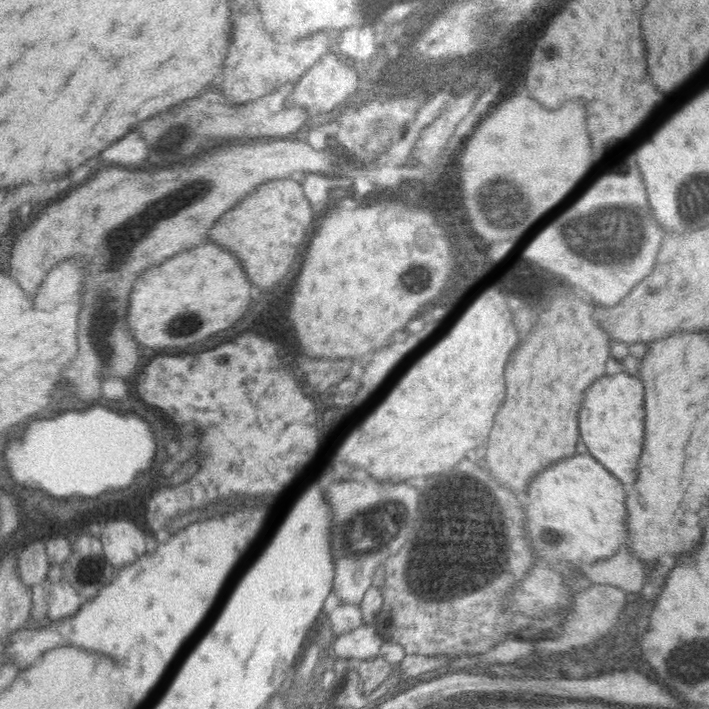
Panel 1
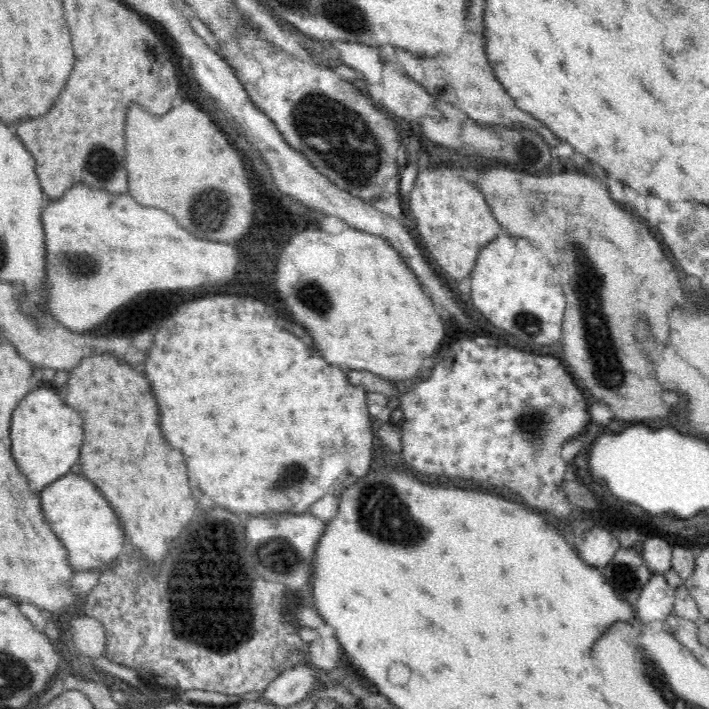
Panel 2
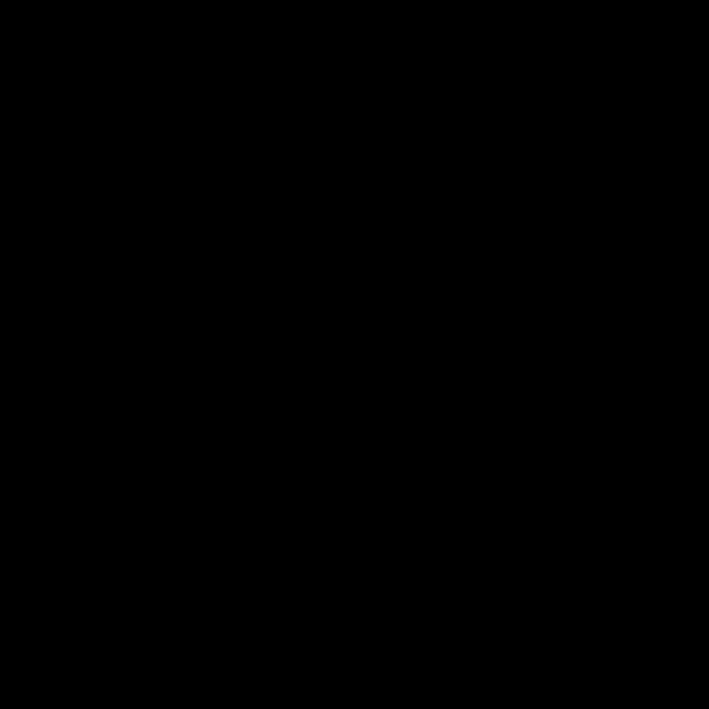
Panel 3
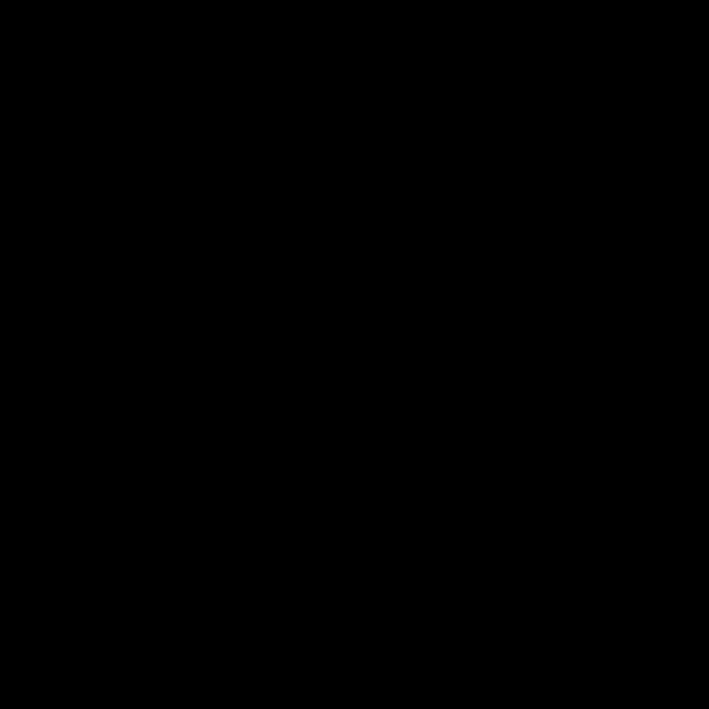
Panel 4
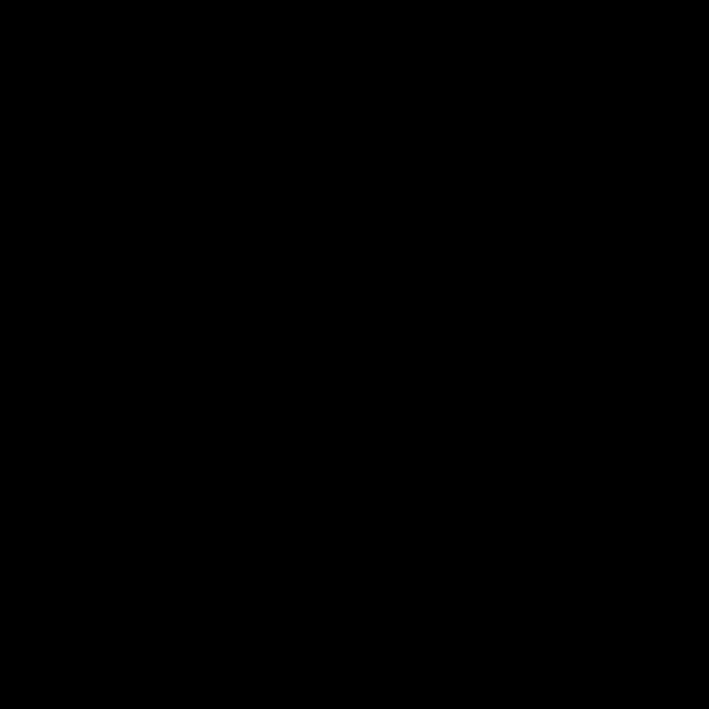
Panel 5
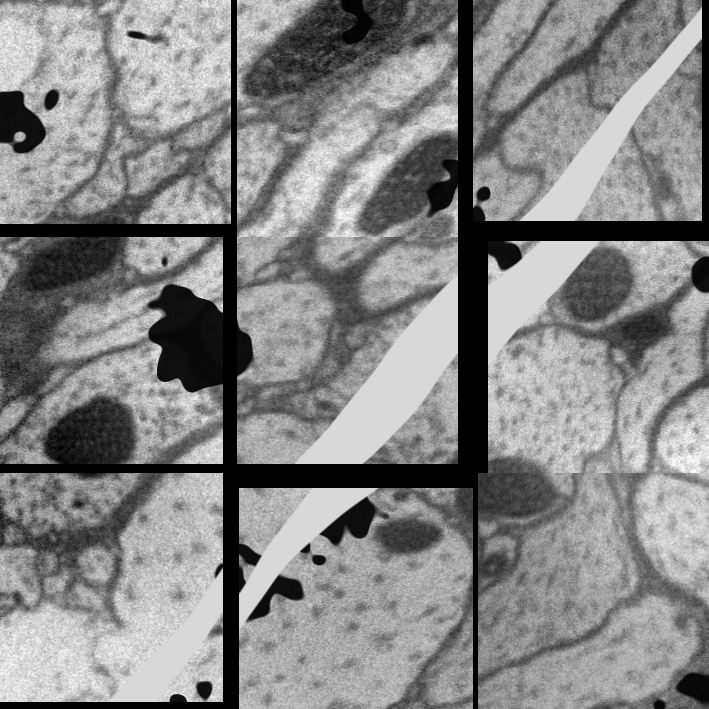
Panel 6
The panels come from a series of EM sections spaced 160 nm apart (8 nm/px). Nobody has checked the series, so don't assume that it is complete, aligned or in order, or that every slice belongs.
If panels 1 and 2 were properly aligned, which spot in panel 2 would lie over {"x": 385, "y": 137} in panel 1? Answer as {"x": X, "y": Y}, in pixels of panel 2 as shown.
{"x": 319, "y": 131}

